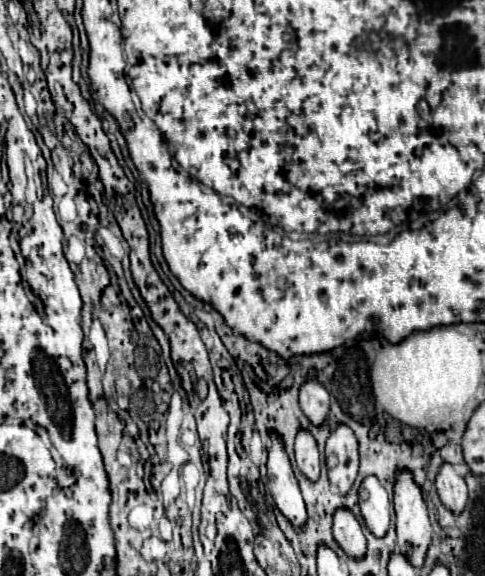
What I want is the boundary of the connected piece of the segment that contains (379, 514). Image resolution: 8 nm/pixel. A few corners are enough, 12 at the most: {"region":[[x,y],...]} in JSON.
{"region":[[374,475],[362,481],[358,505],[376,537],[390,525],[390,499]]}

